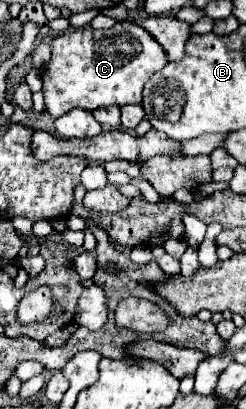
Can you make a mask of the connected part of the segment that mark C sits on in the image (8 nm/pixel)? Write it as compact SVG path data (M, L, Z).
M116 22L108 30L78 28L56 36L50 48L52 60L42 68L42 90L52 118L64 116L72 108L92 112L110 104L140 104L146 80L168 64L164 48L134 22Z

